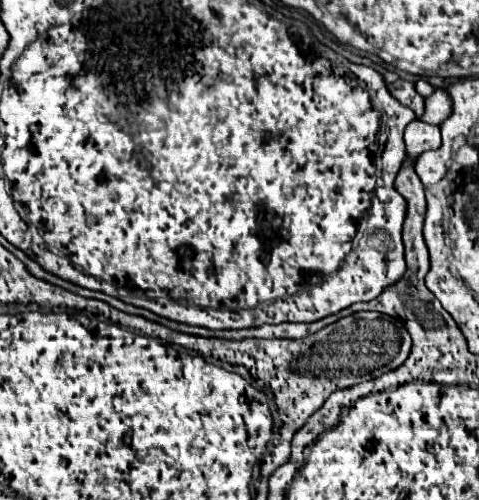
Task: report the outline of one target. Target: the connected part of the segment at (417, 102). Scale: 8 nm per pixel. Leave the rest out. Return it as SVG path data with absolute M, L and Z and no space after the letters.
M383 69L383 77L385 77L385 83L387 83L389 93L391 93L399 103L403 103L403 105L407 105L409 109L413 109L417 117L421 117L425 105L423 105L423 97L415 91L415 85L409 83L409 81L405 81L405 79L401 79L397 73L385 71L385 69Z

